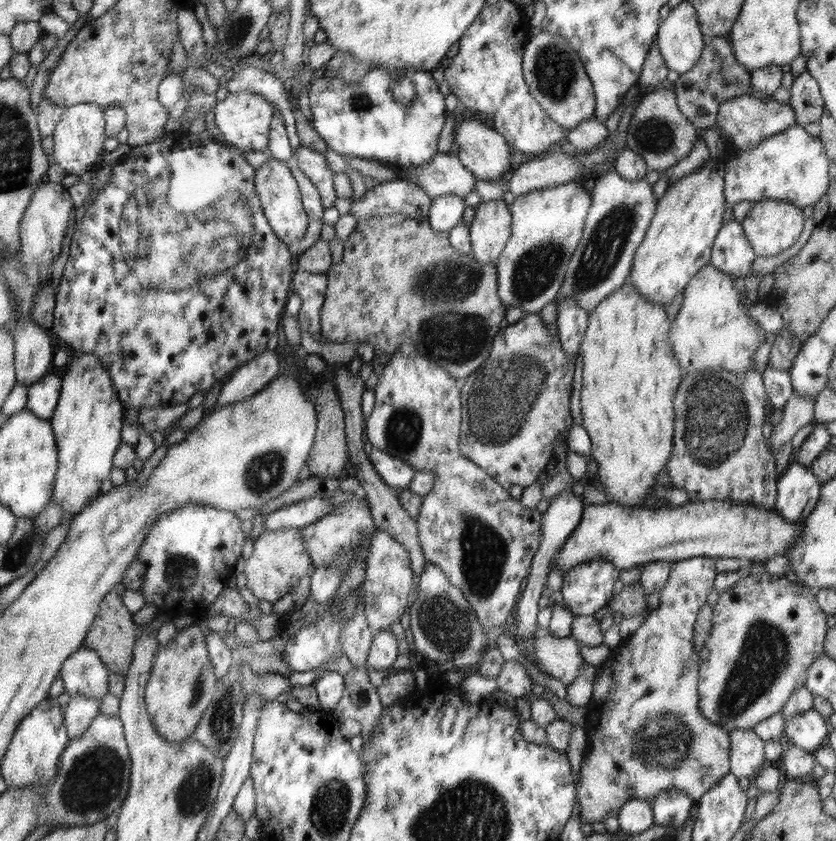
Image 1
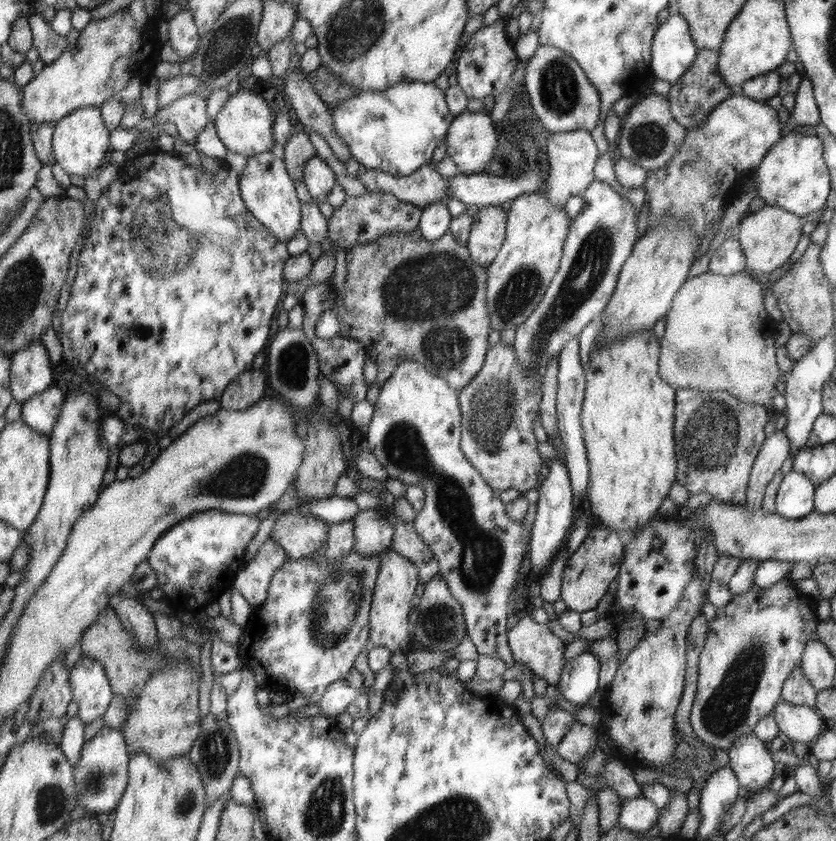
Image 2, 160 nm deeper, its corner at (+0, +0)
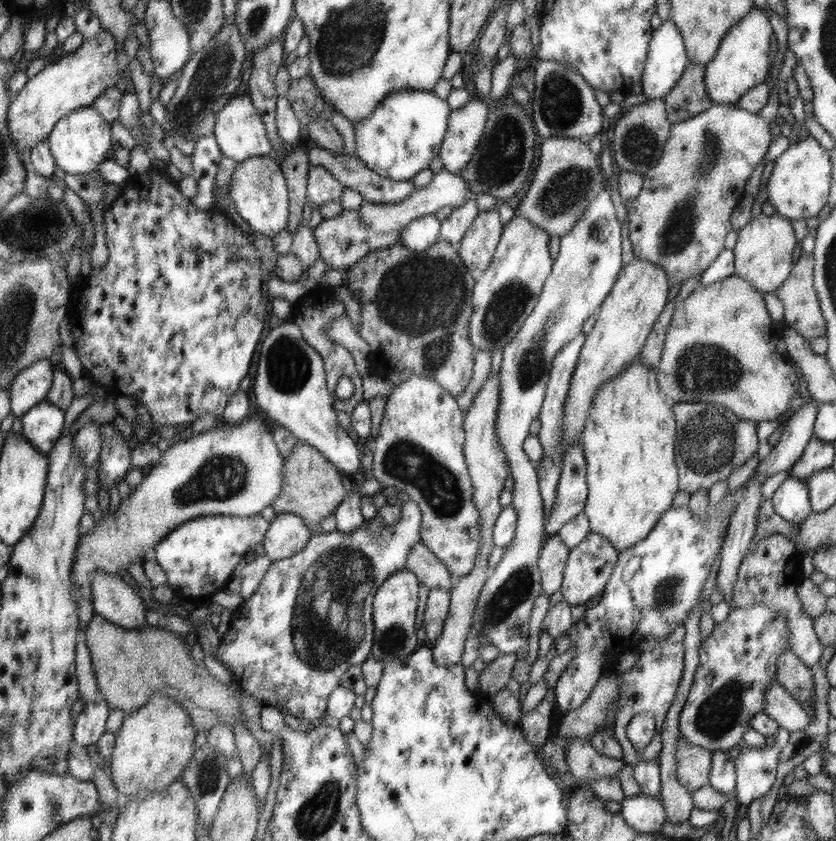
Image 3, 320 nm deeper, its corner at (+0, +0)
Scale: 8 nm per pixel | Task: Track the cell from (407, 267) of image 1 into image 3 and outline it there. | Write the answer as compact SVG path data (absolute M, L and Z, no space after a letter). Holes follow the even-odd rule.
M440 240L424 252L414 252L398 242L386 248L370 251L356 265L346 270L346 285L358 298L362 325L358 334L369 344L370 370L380 378L387 378L395 386L410 376L436 380L446 392L458 396L472 378L476 348L470 339L470 320L473 314L472 291L475 285L471 270L466 268L457 246Z

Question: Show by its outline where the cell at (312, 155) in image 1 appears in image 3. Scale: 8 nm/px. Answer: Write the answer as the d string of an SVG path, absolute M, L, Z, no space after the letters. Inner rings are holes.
M312 166L307 178L307 200L313 205L341 202L345 185L324 166Z

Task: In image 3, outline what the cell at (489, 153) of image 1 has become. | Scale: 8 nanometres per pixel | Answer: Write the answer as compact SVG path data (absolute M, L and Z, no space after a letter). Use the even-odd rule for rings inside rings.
M472 93L466 104L454 110L456 120L450 119L449 132L444 136L440 160L444 169L456 174L466 168L476 153L489 122L488 106L482 97Z

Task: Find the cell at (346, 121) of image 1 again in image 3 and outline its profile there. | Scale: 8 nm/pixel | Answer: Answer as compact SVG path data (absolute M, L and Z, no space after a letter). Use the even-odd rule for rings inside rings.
M421 90L395 92L377 106L374 116L354 123L356 142L354 156L380 176L391 178L396 182L410 181L410 178L414 178L418 172L422 172L422 168L428 168L432 158L436 158L436 154L439 154L440 142L443 142L444 136L447 134L448 114L450 114L448 102L438 98L433 92L422 92Z

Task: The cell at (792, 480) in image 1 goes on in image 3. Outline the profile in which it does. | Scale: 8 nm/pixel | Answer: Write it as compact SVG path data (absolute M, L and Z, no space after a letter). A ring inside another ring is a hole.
M797 477L785 479L771 500L778 515L791 524L800 525L813 515L809 486L805 480Z

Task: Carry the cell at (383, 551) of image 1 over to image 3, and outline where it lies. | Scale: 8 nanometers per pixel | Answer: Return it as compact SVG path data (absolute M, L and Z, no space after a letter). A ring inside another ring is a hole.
M408 567L395 572L388 577L381 588L375 591L373 604L373 643L371 656L380 660L388 667L394 661L402 661L416 652L418 638L416 638L416 608L418 608L419 580L416 580L417 573L412 572Z

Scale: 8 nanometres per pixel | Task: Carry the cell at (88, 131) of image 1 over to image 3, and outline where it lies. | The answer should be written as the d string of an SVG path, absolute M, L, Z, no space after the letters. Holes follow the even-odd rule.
M92 105L78 108L66 115L47 139L55 165L70 174L91 174L112 150L110 123Z

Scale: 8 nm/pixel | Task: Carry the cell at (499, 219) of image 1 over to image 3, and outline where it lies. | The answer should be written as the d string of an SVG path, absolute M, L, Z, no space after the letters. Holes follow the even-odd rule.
M493 208L479 212L462 240L457 244L458 254L470 270L486 270L496 256L496 246L501 242L502 222Z

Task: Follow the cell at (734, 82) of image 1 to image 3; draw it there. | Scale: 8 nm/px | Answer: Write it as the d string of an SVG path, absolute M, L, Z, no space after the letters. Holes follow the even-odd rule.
M690 62L677 86L663 100L672 123L693 119L712 107L705 84L705 65Z

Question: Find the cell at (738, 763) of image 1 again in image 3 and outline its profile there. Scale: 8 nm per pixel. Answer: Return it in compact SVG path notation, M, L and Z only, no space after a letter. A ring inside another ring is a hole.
M782 728L775 741L765 747L750 747L742 744L734 764L737 771L736 800L738 804L750 804L762 798L776 782L776 766L781 750L788 745L791 732Z

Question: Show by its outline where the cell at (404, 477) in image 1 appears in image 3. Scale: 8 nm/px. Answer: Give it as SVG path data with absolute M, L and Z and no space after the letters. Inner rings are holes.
M289 319L273 328L262 340L249 390L260 412L264 412L278 426L289 430L296 442L305 442L320 451L342 472L358 473L360 448L336 420L335 398L326 388L324 367L324 357L305 340L301 328Z

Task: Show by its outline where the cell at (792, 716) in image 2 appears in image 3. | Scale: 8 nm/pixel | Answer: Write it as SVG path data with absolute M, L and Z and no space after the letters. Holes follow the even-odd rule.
M777 678L768 685L769 690L765 696L765 713L786 731L794 732L806 728L811 721L801 702L796 700L777 681Z

